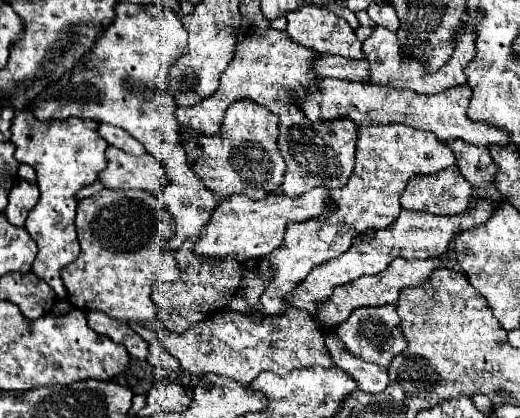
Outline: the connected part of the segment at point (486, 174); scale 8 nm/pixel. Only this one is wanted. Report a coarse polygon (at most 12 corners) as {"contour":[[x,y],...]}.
{"contour":[[457,139],[447,145],[471,187],[493,185],[497,167],[489,147]]}

